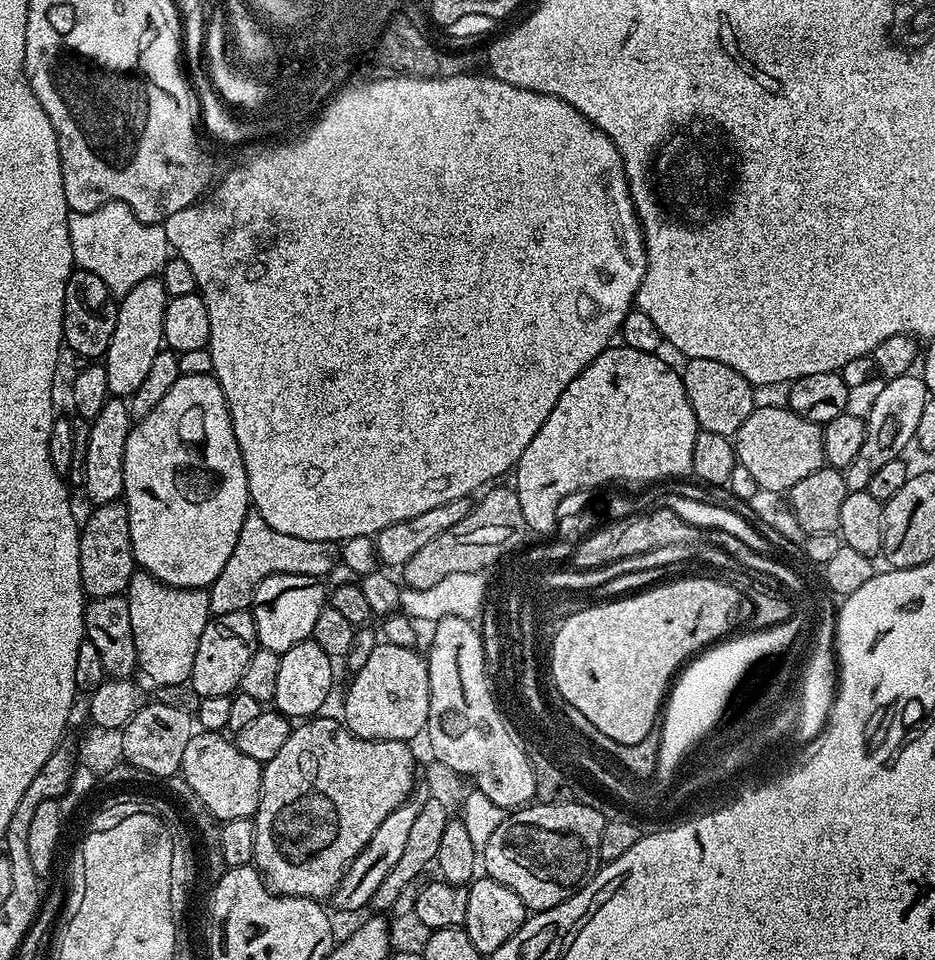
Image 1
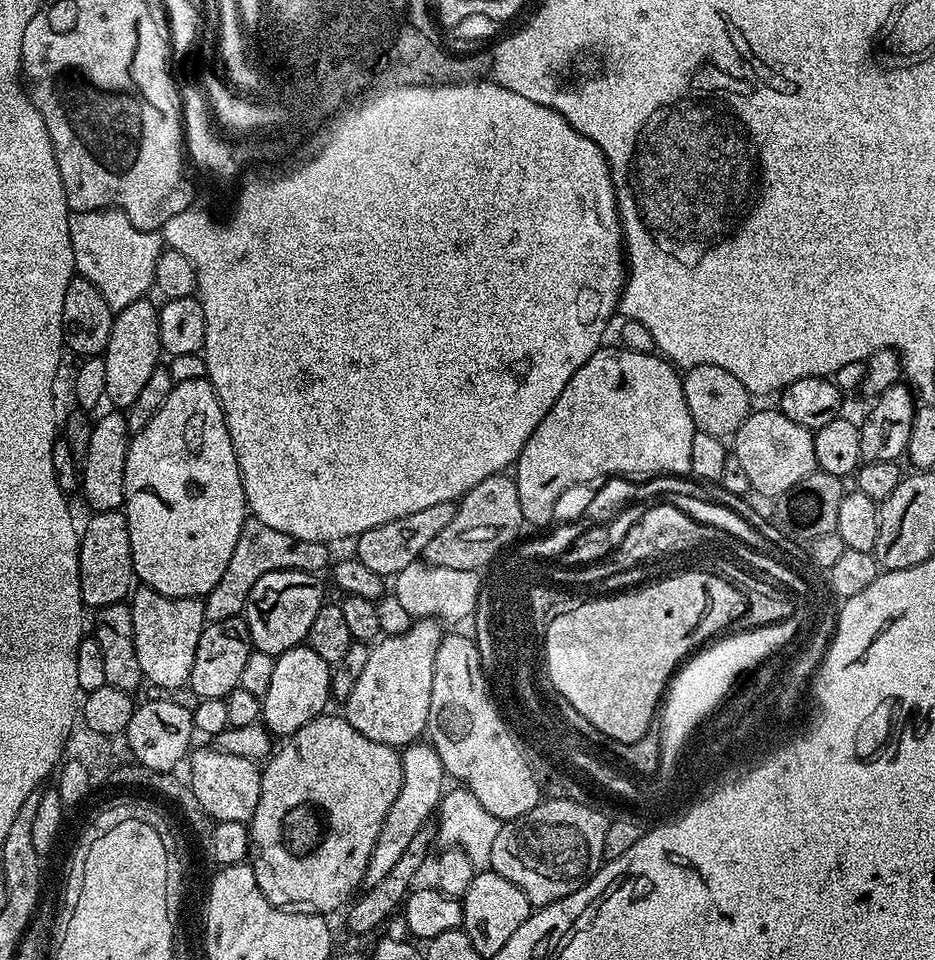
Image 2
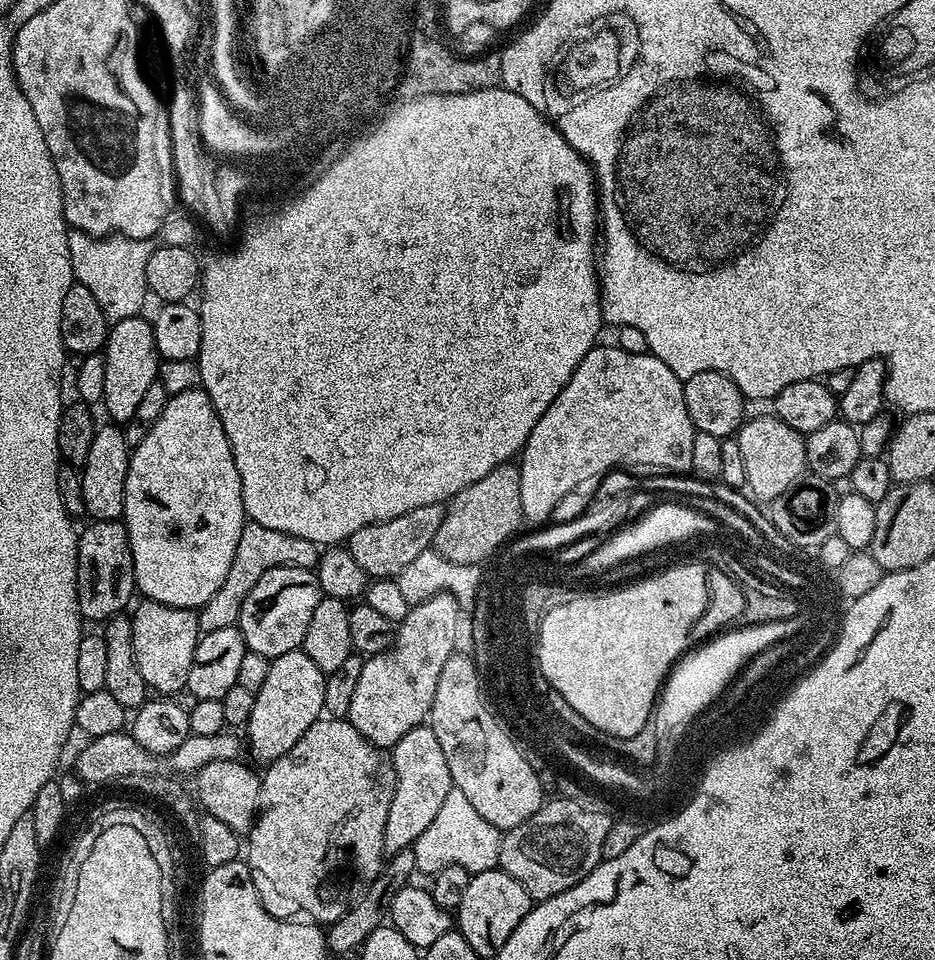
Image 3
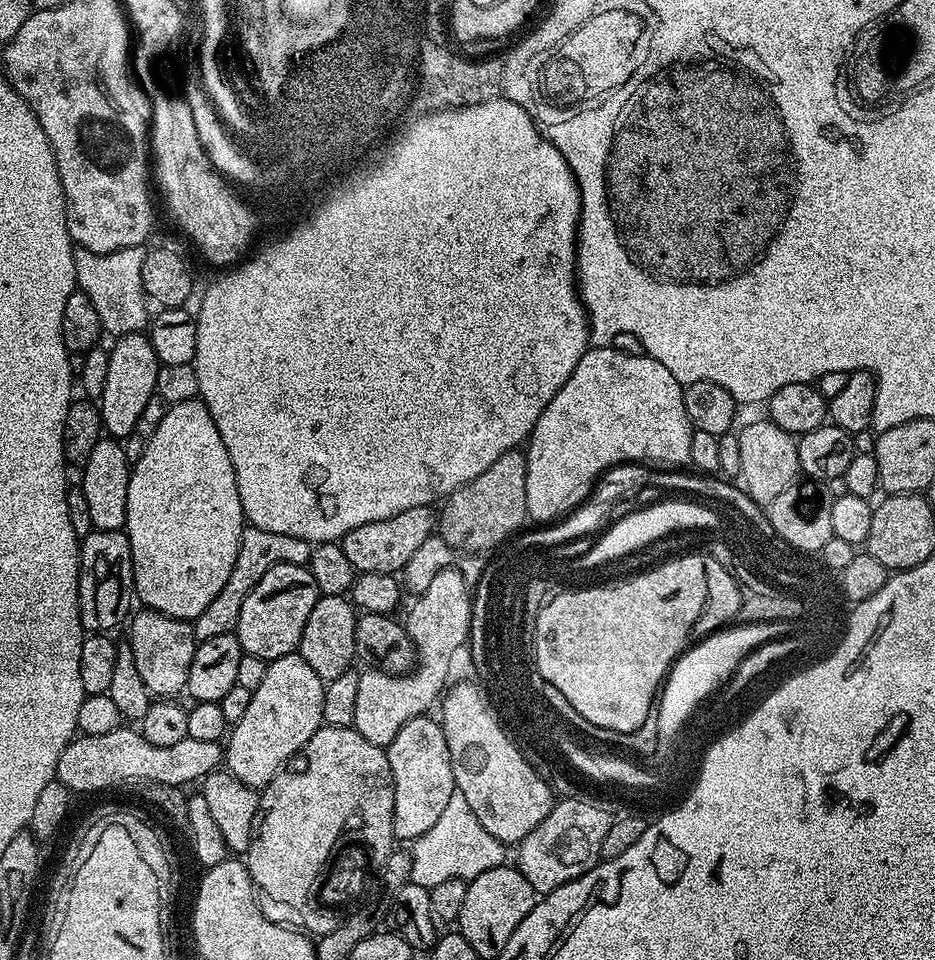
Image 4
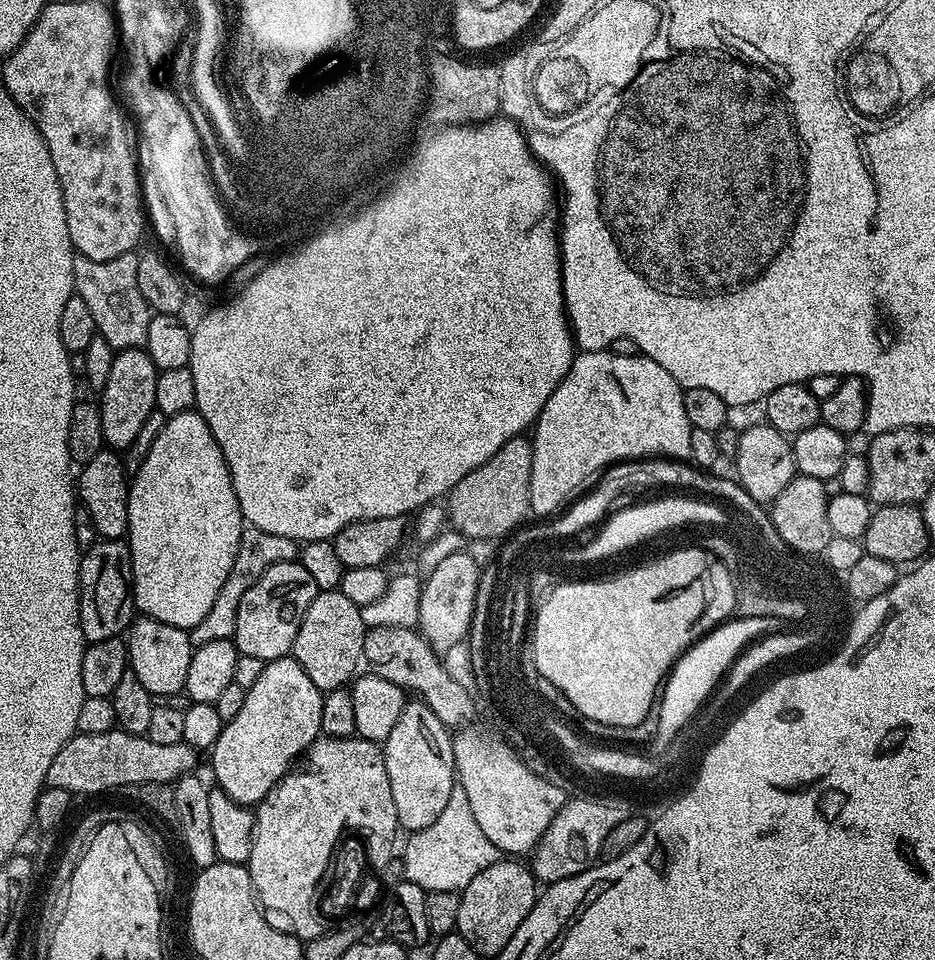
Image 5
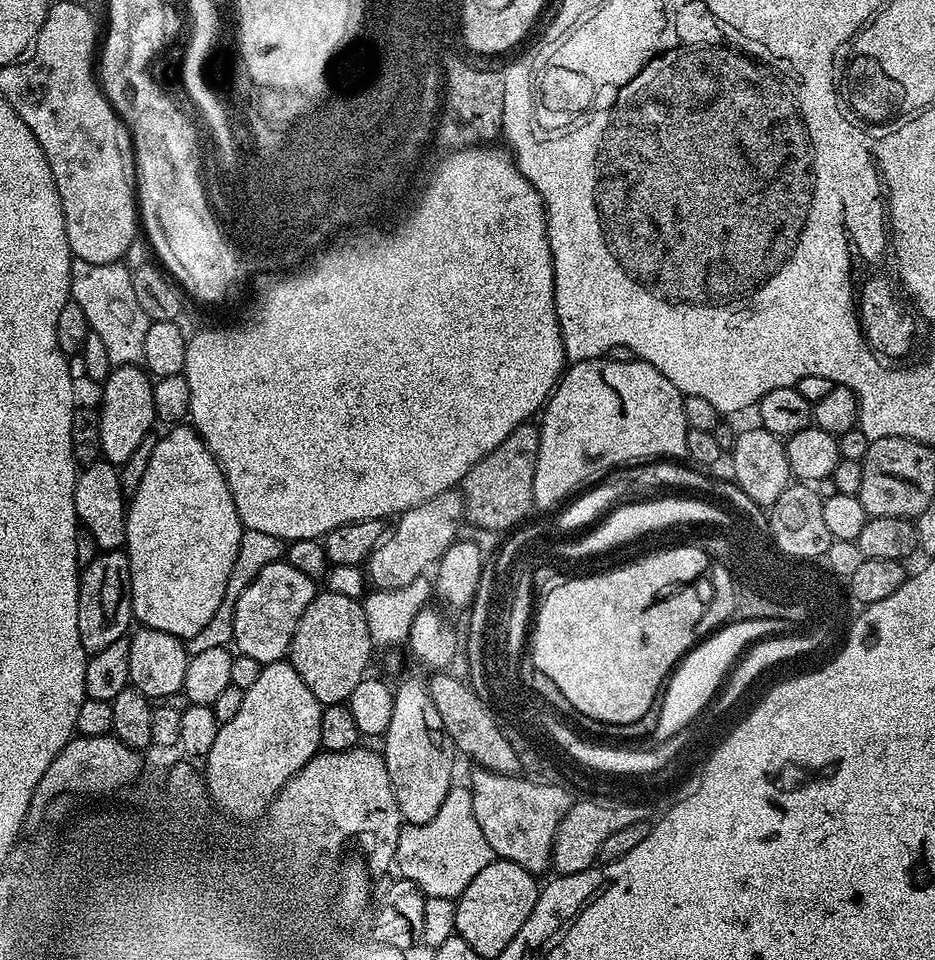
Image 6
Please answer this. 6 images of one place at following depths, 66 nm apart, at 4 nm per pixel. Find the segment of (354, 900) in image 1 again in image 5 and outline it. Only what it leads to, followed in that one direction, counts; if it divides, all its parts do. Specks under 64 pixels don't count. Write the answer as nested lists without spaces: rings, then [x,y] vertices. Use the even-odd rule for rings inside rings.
[[[408,702],[402,714],[398,714],[398,723],[390,730],[390,738],[384,740],[382,751],[390,778],[390,794],[394,794],[394,810],[398,810],[398,822],[405,833],[430,826],[442,814],[453,788],[457,787],[452,737],[453,733],[427,704]]]

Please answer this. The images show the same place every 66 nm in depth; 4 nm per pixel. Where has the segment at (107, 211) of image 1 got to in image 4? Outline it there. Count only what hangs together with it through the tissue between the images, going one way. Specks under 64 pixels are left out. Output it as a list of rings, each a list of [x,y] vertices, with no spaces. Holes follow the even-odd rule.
[[[76,248],[76,283],[98,310],[100,327],[105,333],[113,332],[119,338],[127,332],[141,331],[150,320],[150,301],[142,286],[142,262],[145,249],[123,248],[110,254],[94,254],[85,248]]]

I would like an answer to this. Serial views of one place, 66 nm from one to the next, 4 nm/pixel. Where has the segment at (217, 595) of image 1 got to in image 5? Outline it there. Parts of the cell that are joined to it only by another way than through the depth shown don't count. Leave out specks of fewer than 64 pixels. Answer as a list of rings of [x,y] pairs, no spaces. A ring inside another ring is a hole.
[[[246,526],[238,538],[238,554],[234,554],[234,566],[230,566],[230,574],[226,574],[226,583],[222,585],[222,590],[218,590],[218,598],[214,598],[214,606],[210,606],[206,618],[202,618],[198,626],[190,629],[193,645],[232,640],[238,626],[238,606],[242,606],[242,597],[246,595],[246,590],[250,590],[250,586],[254,586],[254,582],[258,582],[258,578],[262,578],[262,574],[270,570],[270,566],[293,562],[297,556],[297,541],[282,538],[282,534],[270,534],[266,530]]]

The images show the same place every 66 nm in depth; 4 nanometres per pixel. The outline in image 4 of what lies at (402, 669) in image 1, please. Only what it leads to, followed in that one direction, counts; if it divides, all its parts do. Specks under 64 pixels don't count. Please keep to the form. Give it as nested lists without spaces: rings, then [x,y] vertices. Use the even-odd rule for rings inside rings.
[[[453,566],[439,572],[434,582],[430,582],[430,586],[426,586],[426,590],[413,600],[416,601],[408,612],[406,627],[416,647],[418,663],[411,673],[395,676],[375,670],[360,672],[351,727],[356,728],[366,742],[374,742],[383,749],[394,742],[398,730],[402,730],[410,718],[425,715],[429,711],[428,707],[441,699],[449,683],[448,671],[452,668],[452,659],[469,639],[473,593],[459,567]]]

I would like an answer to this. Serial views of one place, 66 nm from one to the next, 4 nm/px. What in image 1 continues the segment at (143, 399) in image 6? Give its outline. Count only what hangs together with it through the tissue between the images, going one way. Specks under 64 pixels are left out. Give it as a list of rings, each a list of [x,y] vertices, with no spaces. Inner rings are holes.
[[[159,278],[138,282],[124,296],[119,297],[115,309],[116,325],[108,342],[106,367],[108,369],[108,391],[116,398],[131,398],[134,390],[142,386],[146,373],[164,344],[164,311],[169,295]]]

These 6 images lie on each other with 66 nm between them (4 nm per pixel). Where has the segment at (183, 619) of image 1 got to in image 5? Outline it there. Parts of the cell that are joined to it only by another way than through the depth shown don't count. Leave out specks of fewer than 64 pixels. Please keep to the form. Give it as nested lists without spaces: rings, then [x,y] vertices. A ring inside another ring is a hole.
[[[149,616],[133,619],[126,633],[128,645],[128,667],[146,686],[153,698],[172,698],[175,692],[184,692],[186,670],[190,670],[190,658],[194,651],[191,635],[178,626],[166,626]]]

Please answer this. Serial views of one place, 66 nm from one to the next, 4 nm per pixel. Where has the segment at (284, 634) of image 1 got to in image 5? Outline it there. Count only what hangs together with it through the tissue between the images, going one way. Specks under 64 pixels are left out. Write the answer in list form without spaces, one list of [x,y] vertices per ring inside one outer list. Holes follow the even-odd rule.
[[[299,562],[270,566],[270,570],[266,570],[262,578],[258,578],[258,582],[246,590],[242,606],[238,606],[238,626],[234,637],[237,653],[250,658],[262,658],[266,662],[289,655],[298,634],[298,626],[310,602],[314,602],[317,591],[314,578],[310,578],[310,573]]]

